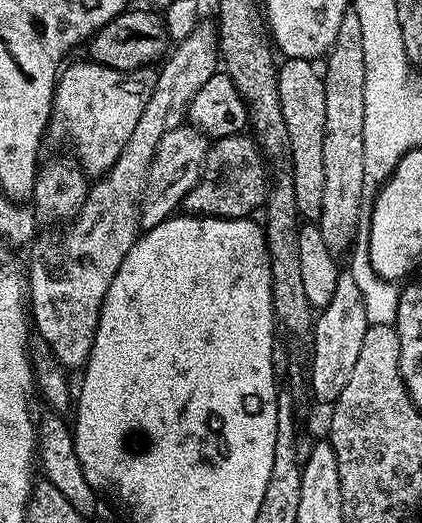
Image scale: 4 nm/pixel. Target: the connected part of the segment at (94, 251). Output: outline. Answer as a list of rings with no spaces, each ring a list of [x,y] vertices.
[[[207,20],[200,21],[184,42],[178,43],[171,54],[171,62],[162,63],[163,71],[158,71],[155,87],[145,104],[145,112],[141,112],[141,120],[137,120],[137,128],[133,128],[133,136],[129,136],[129,144],[117,156],[117,164],[98,179],[99,182],[90,187],[85,204],[79,209],[70,223],[68,234],[43,234],[30,247],[31,270],[29,266],[29,318],[33,323],[34,333],[40,334],[51,350],[60,366],[68,371],[78,371],[86,366],[87,358],[95,343],[95,333],[99,327],[99,313],[103,307],[105,296],[109,292],[109,284],[113,284],[113,276],[117,276],[117,268],[121,268],[121,260],[129,256],[129,248],[133,248],[136,238],[141,233],[139,211],[148,189],[150,168],[154,163],[155,153],[173,128],[184,125],[191,104],[196,96],[205,88],[205,84],[217,73],[220,65],[220,49],[217,43],[217,30]]]

